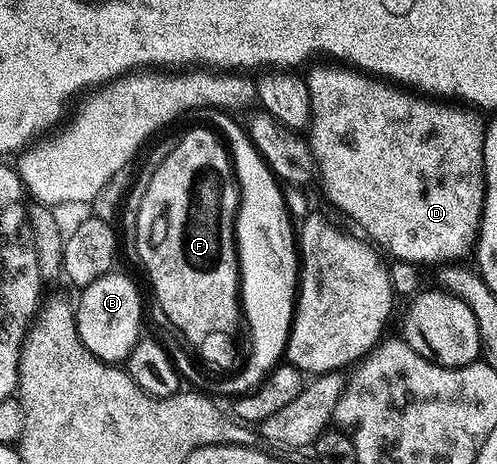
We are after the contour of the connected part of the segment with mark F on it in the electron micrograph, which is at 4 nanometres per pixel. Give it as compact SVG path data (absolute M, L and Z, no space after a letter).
M208 126L190 129L176 145L169 147L163 162L152 169L150 186L146 186L142 206L138 206L138 263L152 283L156 304L172 316L174 323L180 324L182 331L188 332L188 340L200 351L201 358L216 368L237 367L236 331L242 328L240 265L236 251L239 206L240 189L236 187L230 153L221 137Z

